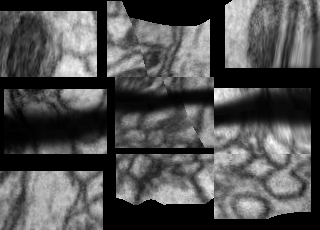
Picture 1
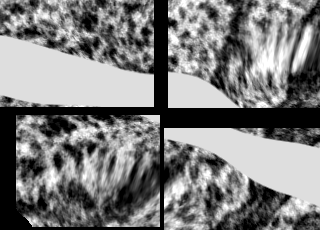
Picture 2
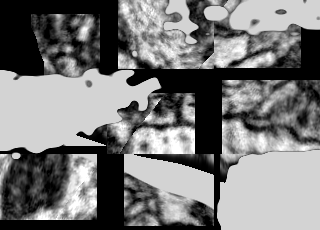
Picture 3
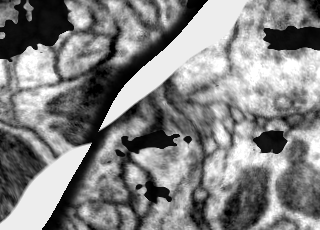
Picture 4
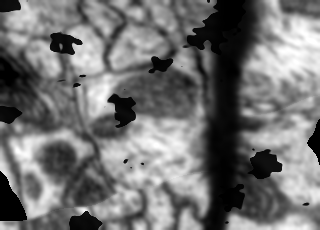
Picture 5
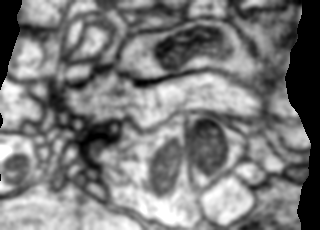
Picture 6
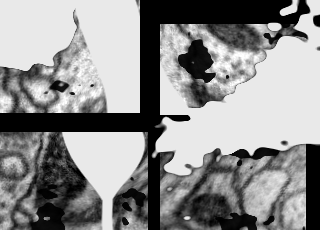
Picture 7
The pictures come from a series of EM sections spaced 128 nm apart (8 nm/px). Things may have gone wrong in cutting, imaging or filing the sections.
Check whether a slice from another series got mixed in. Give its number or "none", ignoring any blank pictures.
2

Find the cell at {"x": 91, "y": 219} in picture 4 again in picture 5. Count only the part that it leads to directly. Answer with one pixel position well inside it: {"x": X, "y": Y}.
{"x": 117, "y": 229}

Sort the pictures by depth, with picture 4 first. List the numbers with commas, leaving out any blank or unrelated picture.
4, 5, 3, 7, 6, 1

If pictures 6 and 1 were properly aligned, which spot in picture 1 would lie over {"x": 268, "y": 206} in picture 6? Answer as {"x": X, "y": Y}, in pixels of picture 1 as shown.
{"x": 50, "y": 29}

